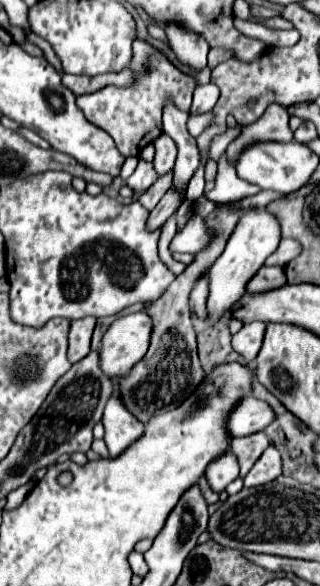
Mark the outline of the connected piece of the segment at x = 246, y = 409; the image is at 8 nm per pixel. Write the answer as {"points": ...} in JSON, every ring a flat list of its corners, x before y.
{"points":[[243,396,227,418,227,436,249,436,259,430,265,430,273,422,273,410,253,396]]}

